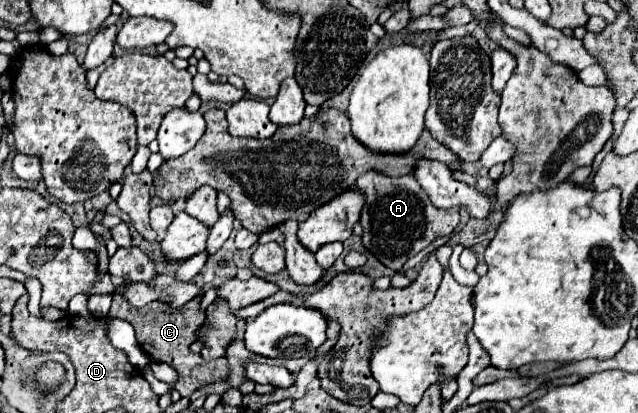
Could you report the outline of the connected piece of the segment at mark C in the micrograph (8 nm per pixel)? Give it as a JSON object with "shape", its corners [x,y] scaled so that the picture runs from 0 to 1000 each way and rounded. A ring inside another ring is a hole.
{"shape":[[[194,683],[182,697],[179,707],[179,731],[176,731],[176,746],[169,755],[172,770],[191,770],[191,775],[201,775],[210,799],[213,799],[213,818],[216,818],[216,833],[223,838],[223,847],[238,867],[238,872],[251,872],[251,877],[260,877],[266,881],[282,920],[276,925],[276,944],[285,954],[285,959],[298,959],[304,944],[310,944],[313,935],[326,930],[326,925],[339,925],[339,920],[348,920],[357,910],[361,901],[361,886],[354,877],[354,867],[339,867],[339,872],[329,872],[323,877],[313,857],[304,857],[298,852],[298,833],[307,823],[304,818],[304,799],[307,789],[313,789],[313,780],[320,780],[320,751],[313,746],[313,726],[320,717],[320,697],[313,702],[310,717],[304,717],[298,731],[292,731],[285,746],[273,746],[266,741],[263,731],[254,731],[254,726],[241,726],[238,736],[229,736],[223,746],[213,746],[207,741],[197,722],[194,722],[194,702],[201,702],[207,683]]]}

